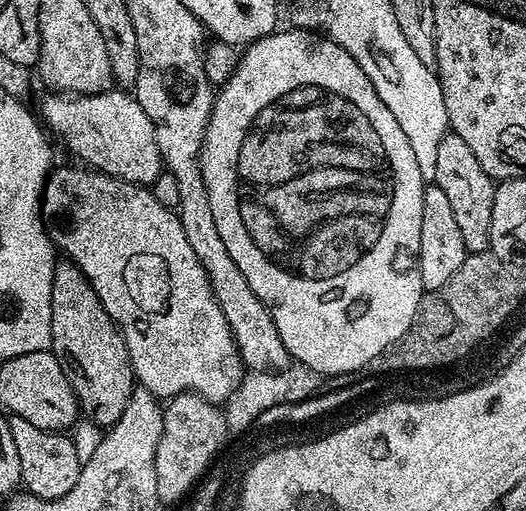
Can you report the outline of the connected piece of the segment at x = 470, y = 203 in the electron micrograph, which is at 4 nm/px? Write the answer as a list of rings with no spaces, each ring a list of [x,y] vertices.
[[[449,131],[445,133],[442,143],[438,143],[438,163],[436,164],[436,180],[434,184],[442,187],[442,191],[446,191],[450,208],[454,211],[454,220],[458,222],[462,243],[468,248],[468,252],[489,252],[490,219],[494,211],[494,195],[496,194],[497,182],[486,171],[482,171],[482,163],[478,163],[474,151],[470,151],[470,146],[463,141],[462,135]]]

